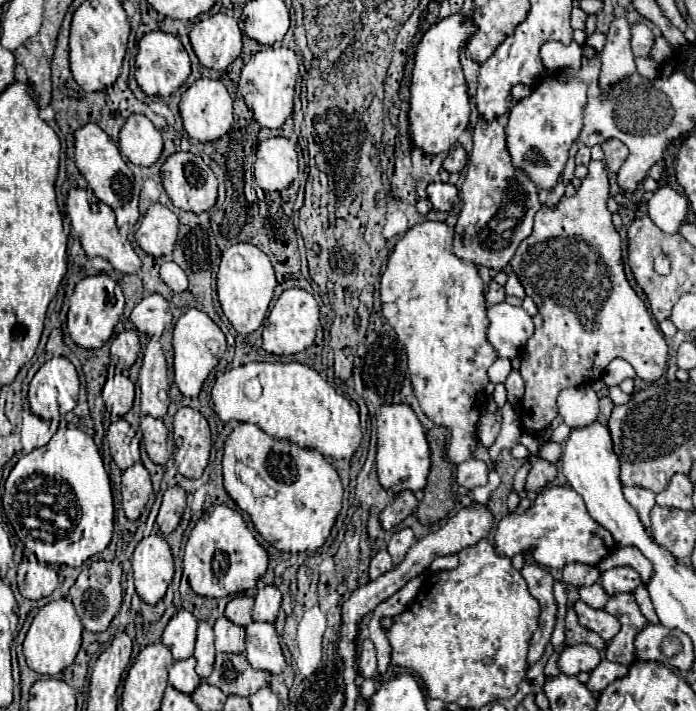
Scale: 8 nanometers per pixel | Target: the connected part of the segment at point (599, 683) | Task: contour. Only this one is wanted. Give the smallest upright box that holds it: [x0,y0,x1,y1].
[586,658,628,694]

